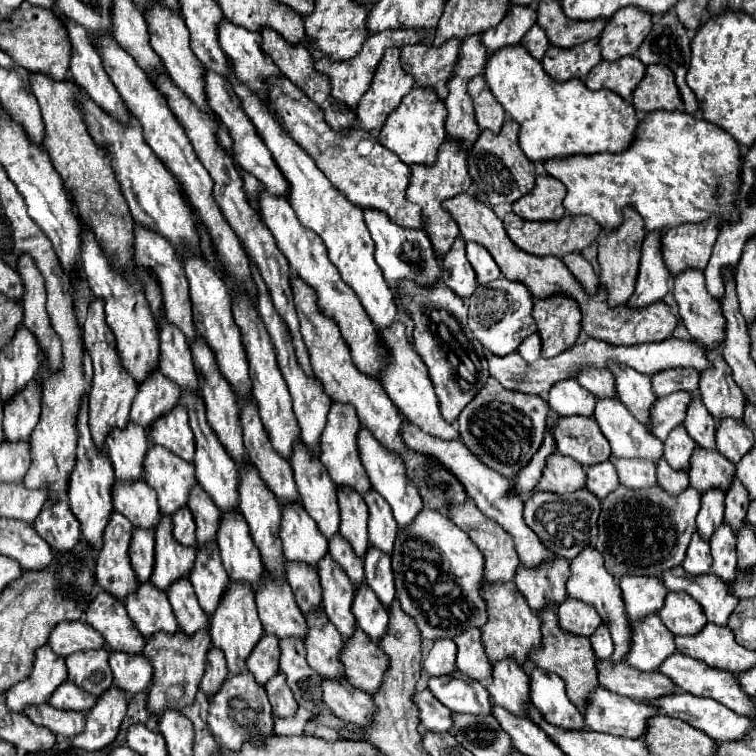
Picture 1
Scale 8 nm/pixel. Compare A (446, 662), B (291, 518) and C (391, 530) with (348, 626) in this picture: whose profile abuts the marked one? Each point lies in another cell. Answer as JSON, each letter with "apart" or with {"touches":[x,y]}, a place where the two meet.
{"A":"apart","B":{"touches":[321,561]},"C":"apart"}

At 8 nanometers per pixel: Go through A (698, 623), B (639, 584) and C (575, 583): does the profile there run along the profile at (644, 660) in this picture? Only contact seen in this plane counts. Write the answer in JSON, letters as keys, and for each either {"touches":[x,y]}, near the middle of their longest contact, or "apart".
{"A":{"touches":[665,625]},"B":{"touches":[644,618]},"C":{"touches":[630,641]}}

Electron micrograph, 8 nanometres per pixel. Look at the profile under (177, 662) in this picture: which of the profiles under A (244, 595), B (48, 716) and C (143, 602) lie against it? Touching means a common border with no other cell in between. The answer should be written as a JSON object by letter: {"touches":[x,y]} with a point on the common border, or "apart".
{"A":{"touches":[210,638]},"B":"apart","C":{"touches":[163,632]}}

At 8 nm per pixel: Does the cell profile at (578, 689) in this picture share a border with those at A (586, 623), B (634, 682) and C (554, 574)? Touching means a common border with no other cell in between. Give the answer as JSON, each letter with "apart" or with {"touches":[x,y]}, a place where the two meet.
{"A":{"touches":[566,630]},"B":{"touches":[597,674]},"C":{"touches":[547,605]}}

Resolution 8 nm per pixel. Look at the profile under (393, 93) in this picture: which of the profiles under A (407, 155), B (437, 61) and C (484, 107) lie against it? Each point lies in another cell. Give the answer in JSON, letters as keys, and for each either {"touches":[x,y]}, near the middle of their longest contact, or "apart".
{"A":{"touches":[395,108]},"B":{"touches":[404,68]},"C":"apart"}

